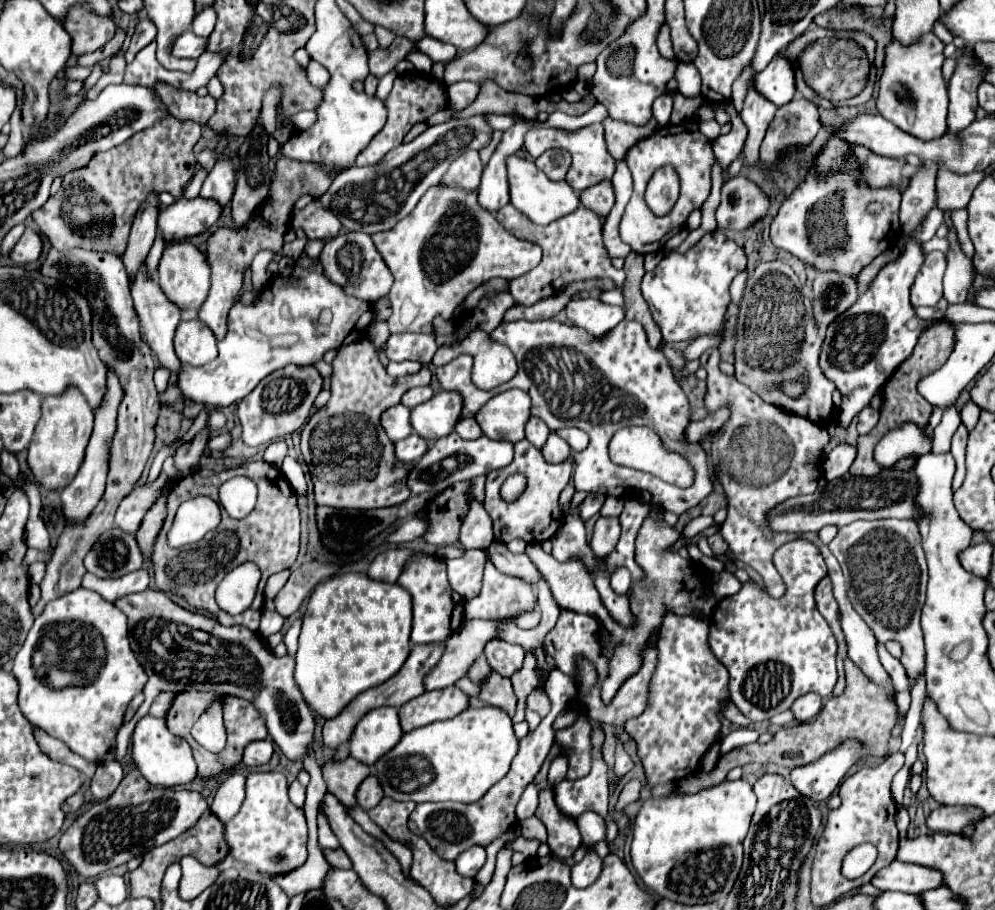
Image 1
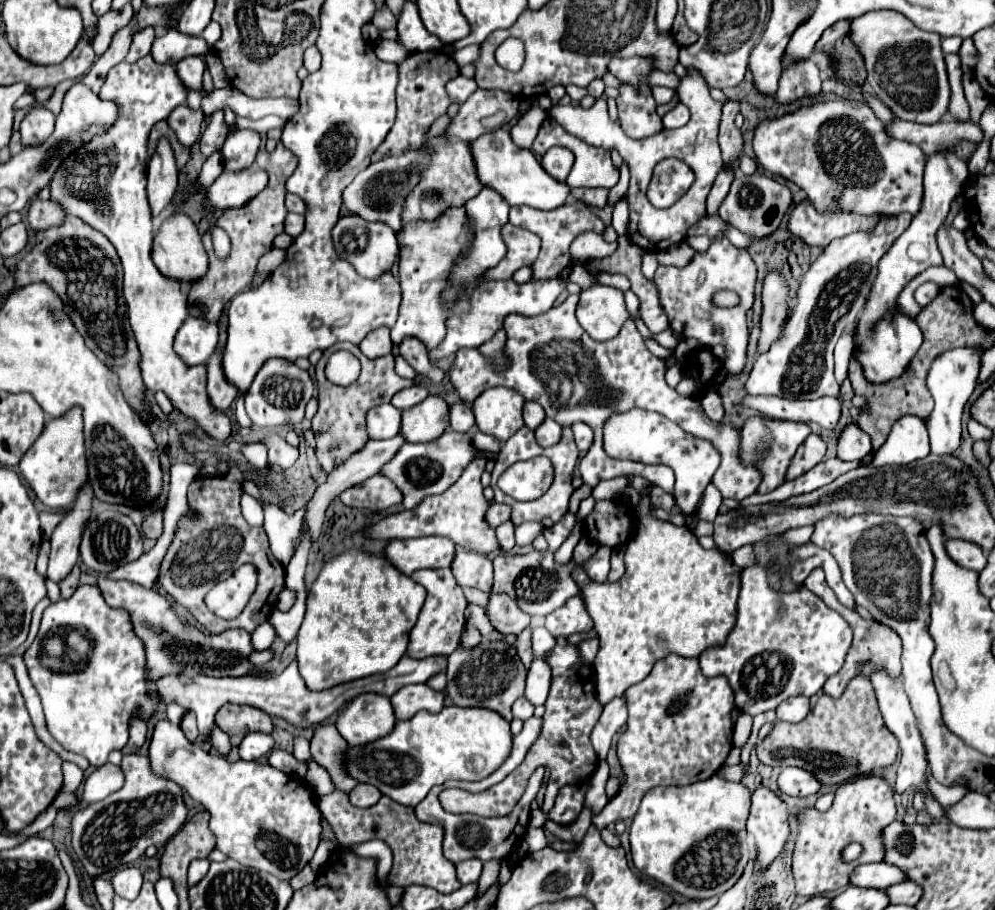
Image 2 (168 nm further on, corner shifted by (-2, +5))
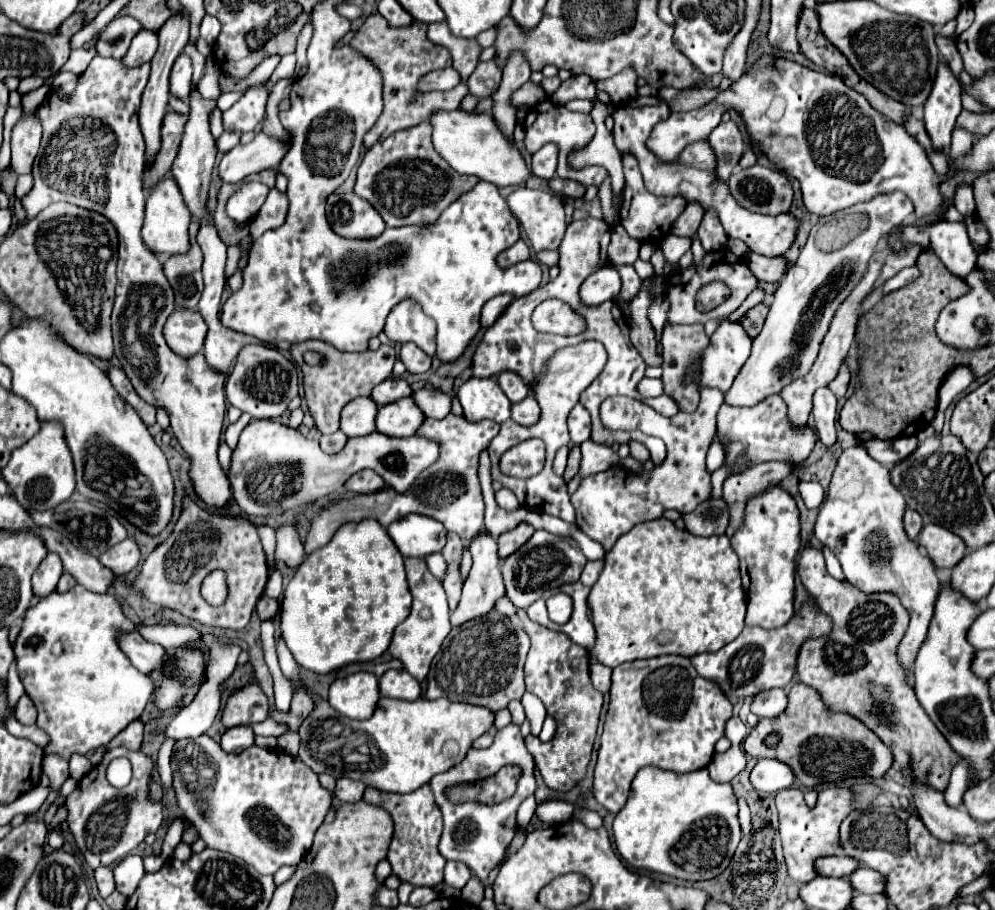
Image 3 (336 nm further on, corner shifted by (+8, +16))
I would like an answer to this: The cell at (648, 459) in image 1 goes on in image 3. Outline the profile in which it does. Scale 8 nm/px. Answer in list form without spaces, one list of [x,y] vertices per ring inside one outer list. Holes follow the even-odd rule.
[[[703,388],[699,408],[693,414],[675,414],[671,418],[661,416],[651,406],[641,400],[627,396],[613,396],[601,404],[601,420],[607,428],[639,428],[649,436],[665,440],[667,456],[653,470],[635,474],[625,468],[611,468],[595,476],[587,476],[571,502],[577,510],[577,524],[583,534],[599,542],[605,552],[609,552],[615,540],[629,532],[635,524],[645,520],[661,518],[665,510],[677,510],[681,514],[693,512],[701,502],[711,498],[711,476],[705,466],[707,448],[717,434],[717,412],[723,404],[723,392],[717,388]],[[643,504],[643,506],[635,506]],[[647,508],[647,510],[635,510]]]

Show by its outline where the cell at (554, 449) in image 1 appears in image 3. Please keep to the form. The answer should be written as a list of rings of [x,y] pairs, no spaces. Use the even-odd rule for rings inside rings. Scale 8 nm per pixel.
[[[529,394],[519,404],[511,404],[511,418],[517,424],[531,426],[539,420],[539,404],[535,404],[535,398]]]

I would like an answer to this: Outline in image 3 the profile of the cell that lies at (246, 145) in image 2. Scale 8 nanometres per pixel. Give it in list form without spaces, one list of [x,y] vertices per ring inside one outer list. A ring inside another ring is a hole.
[[[267,82],[249,88],[229,110],[223,112],[223,126],[227,132],[251,132],[257,130],[265,118]]]

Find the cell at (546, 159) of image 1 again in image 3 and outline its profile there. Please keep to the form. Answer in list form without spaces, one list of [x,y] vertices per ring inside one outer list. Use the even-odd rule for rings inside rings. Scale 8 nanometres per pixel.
[[[545,144],[541,150],[533,154],[533,174],[545,180],[551,180],[555,176],[557,168],[557,146],[555,144]]]

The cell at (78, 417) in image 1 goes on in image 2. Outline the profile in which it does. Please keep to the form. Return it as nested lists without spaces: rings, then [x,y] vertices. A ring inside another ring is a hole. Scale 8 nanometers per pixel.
[[[73,407],[69,415],[61,415],[61,419],[49,419],[45,423],[45,431],[37,437],[33,447],[29,447],[29,451],[21,457],[19,471],[45,507],[51,507],[55,511],[65,509],[75,501],[79,487],[87,479],[81,407]]]

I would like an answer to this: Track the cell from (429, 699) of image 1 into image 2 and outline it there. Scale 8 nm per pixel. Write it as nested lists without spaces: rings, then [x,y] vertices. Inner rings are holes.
[[[407,685],[391,697],[397,721],[413,719],[419,711],[439,713],[445,707],[445,691],[435,691],[429,685]]]

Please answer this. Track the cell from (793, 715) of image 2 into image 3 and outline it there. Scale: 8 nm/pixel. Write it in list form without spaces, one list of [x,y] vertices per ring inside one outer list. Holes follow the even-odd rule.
[[[773,688],[767,692],[759,692],[751,702],[751,712],[759,718],[775,718],[787,706],[787,694],[783,688]]]

